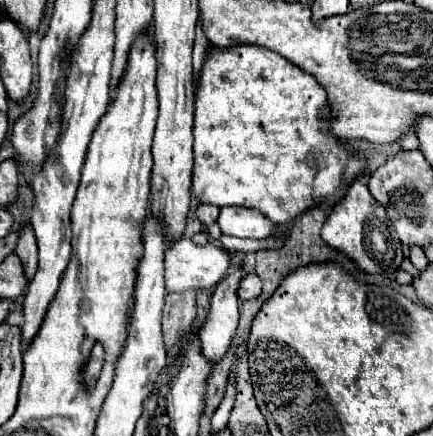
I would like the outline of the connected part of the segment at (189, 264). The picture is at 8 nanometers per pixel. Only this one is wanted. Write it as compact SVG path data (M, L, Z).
M190 238L178 240L174 246L166 250L166 290L168 292L184 292L188 288L210 288L218 284L230 266L230 254L224 248L214 244L194 244Z

